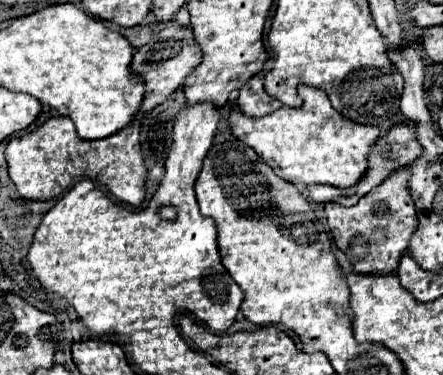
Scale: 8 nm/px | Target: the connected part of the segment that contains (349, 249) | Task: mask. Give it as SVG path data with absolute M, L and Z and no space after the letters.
M410 166L408 168L398 168L378 188L374 188L372 192L362 196L358 200L358 204L352 206L352 208L340 206L336 202L324 204L324 214L326 214L326 222L330 226L330 234L332 234L334 242L336 242L336 246L350 260L354 272L358 272L358 274L390 274L390 272L394 272L398 268L398 260L408 248L414 226L418 226L416 206L414 206L414 200L410 196L408 178L410 178Z

